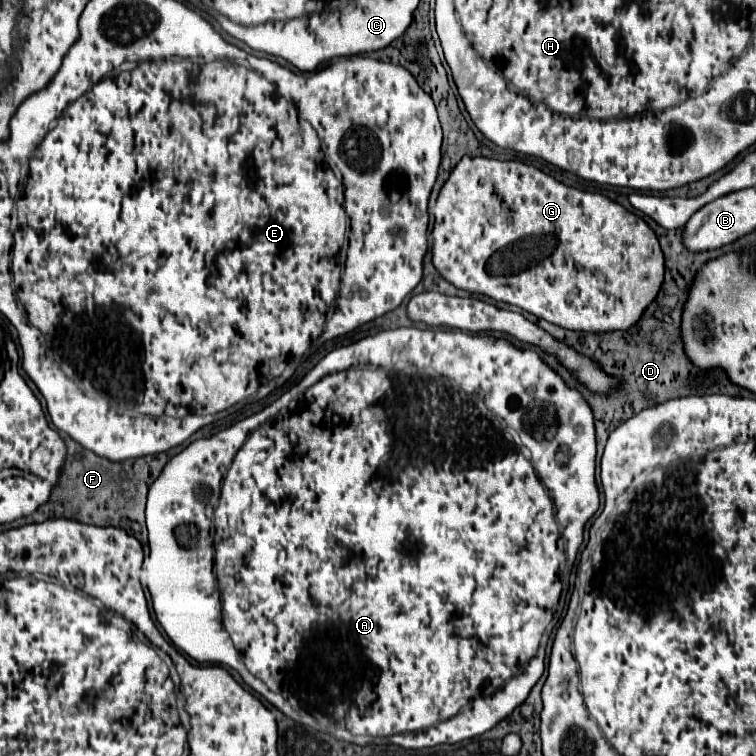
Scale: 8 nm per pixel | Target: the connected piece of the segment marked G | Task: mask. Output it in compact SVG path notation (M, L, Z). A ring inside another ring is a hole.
M463 157L457 167L451 171L451 177L443 185L437 203L435 203L435 225L433 225L433 265L435 269L457 289L465 289L471 293L483 293L495 301L503 301L509 305L515 305L535 317L543 317L559 327L575 329L575 331L627 331L637 319L641 317L643 309L657 297L659 287L663 283L663 253L659 247L659 241L655 233L649 229L649 225L637 217L635 213L627 211L619 203L613 203L611 199L579 191L575 187L567 187L553 177L545 175L541 169L533 165L525 165L519 161L497 161L497 159L485 159L485 157Z

